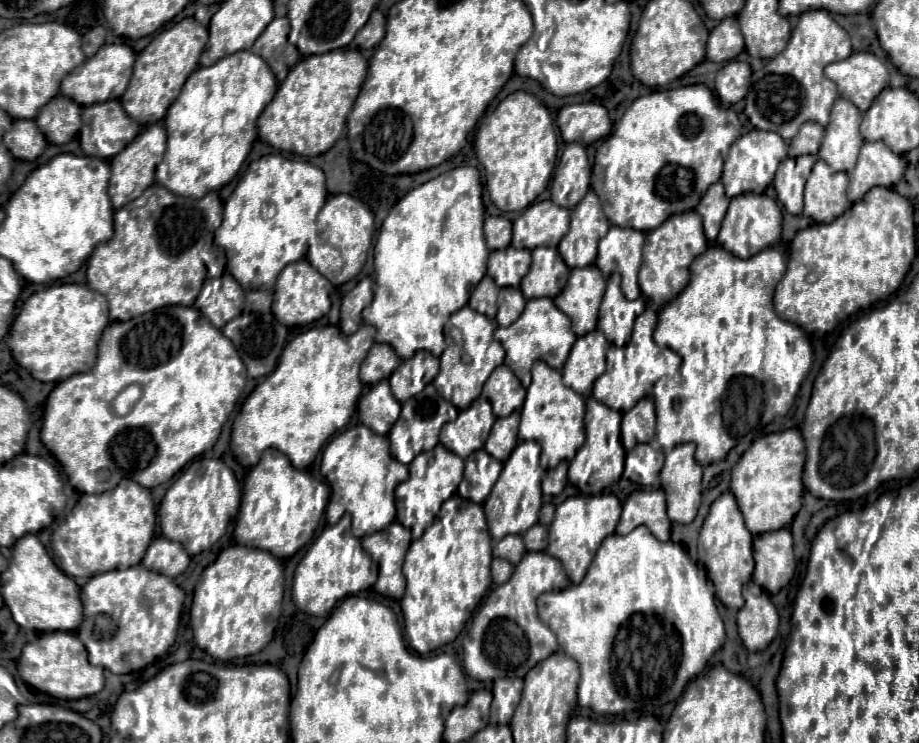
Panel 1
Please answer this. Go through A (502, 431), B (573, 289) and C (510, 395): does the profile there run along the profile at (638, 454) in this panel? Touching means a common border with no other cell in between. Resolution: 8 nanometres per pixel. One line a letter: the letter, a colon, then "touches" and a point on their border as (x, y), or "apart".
A: apart
B: apart
C: apart

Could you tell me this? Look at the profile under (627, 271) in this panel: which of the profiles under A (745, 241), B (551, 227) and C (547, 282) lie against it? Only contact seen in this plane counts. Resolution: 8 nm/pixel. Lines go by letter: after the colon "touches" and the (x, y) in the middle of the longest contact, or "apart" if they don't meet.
A: apart
B: apart
C: apart

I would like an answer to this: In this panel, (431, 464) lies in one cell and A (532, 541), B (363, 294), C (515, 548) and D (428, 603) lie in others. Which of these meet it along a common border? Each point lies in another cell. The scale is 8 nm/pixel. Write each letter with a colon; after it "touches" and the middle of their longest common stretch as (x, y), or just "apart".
A: apart
B: apart
C: apart
D: touches (435, 517)

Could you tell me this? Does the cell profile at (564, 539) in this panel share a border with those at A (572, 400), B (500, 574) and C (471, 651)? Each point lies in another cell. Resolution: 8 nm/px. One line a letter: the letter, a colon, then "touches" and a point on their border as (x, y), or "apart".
A: apart
B: apart
C: touches (560, 564)

